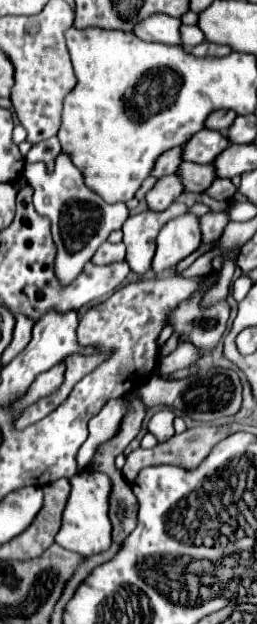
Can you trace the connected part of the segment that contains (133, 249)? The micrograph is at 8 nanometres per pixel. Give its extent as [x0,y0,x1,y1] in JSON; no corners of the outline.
[122,203,188,273]

